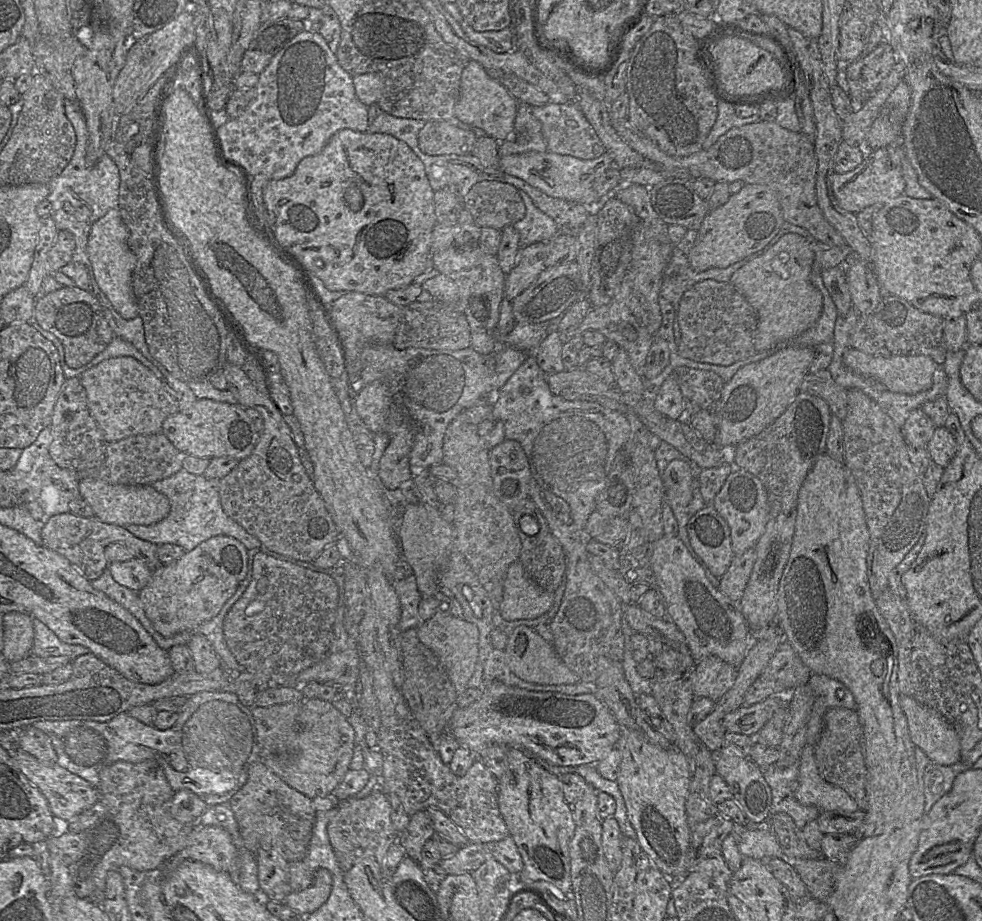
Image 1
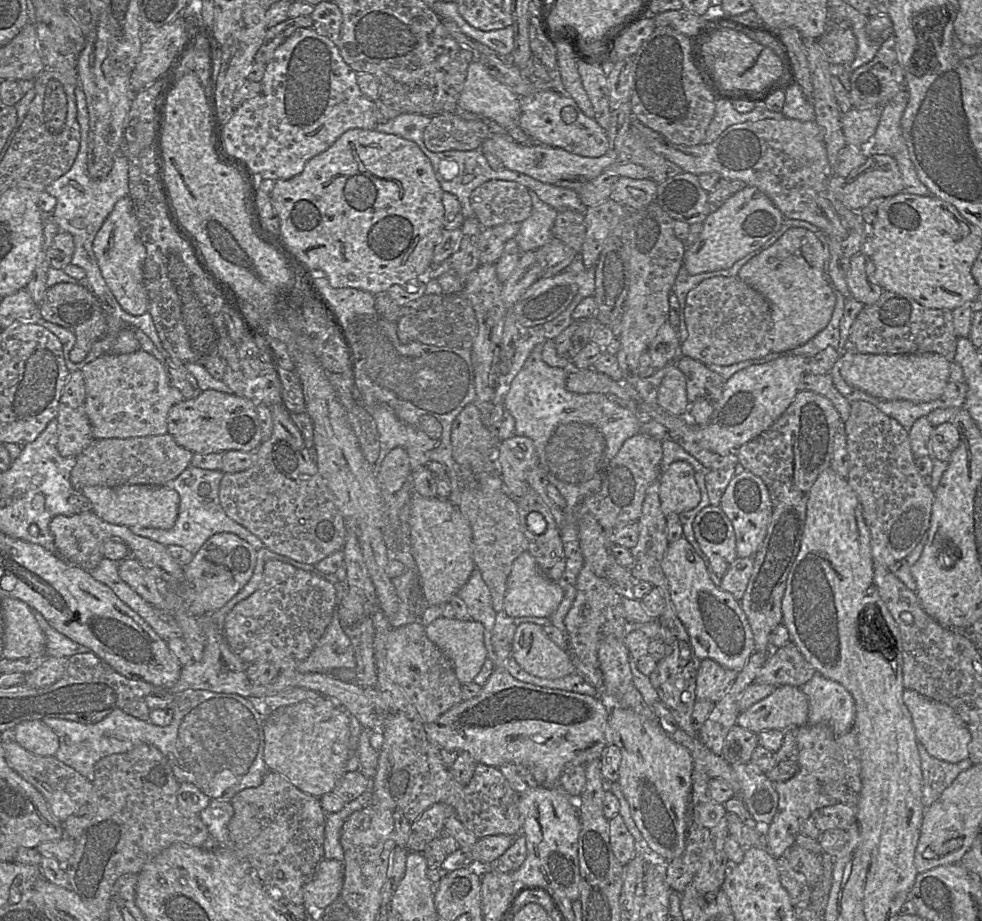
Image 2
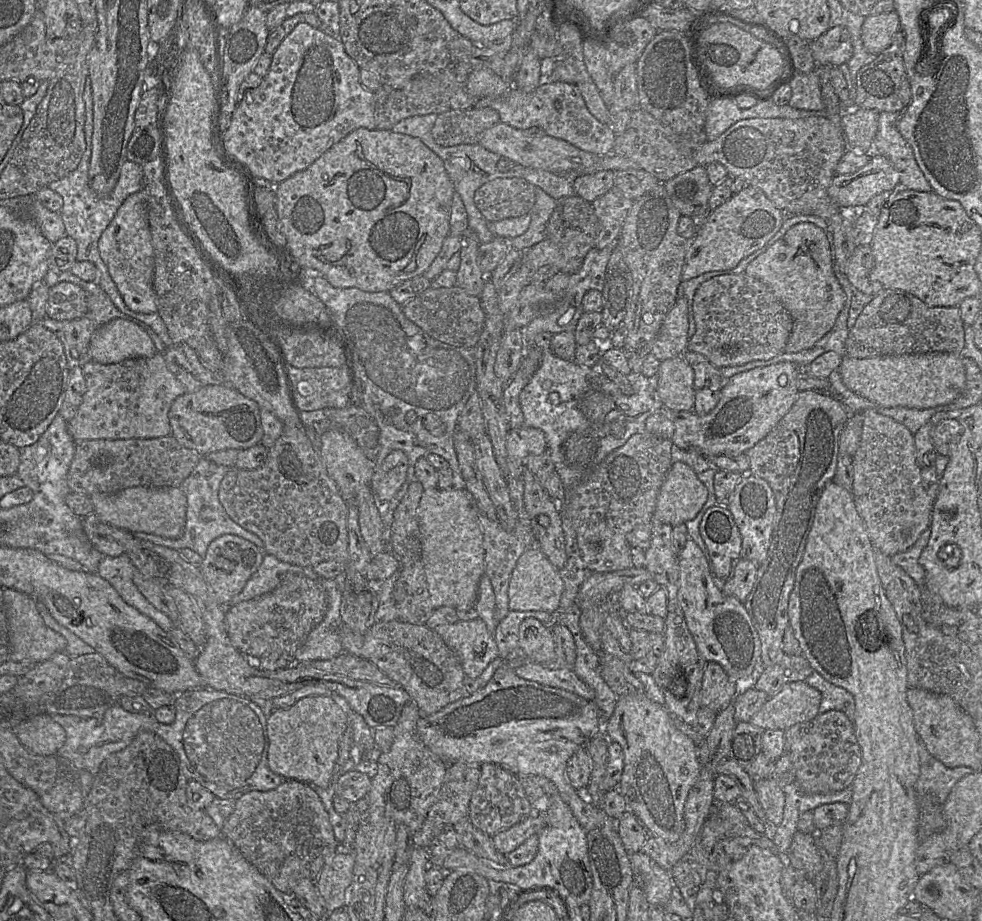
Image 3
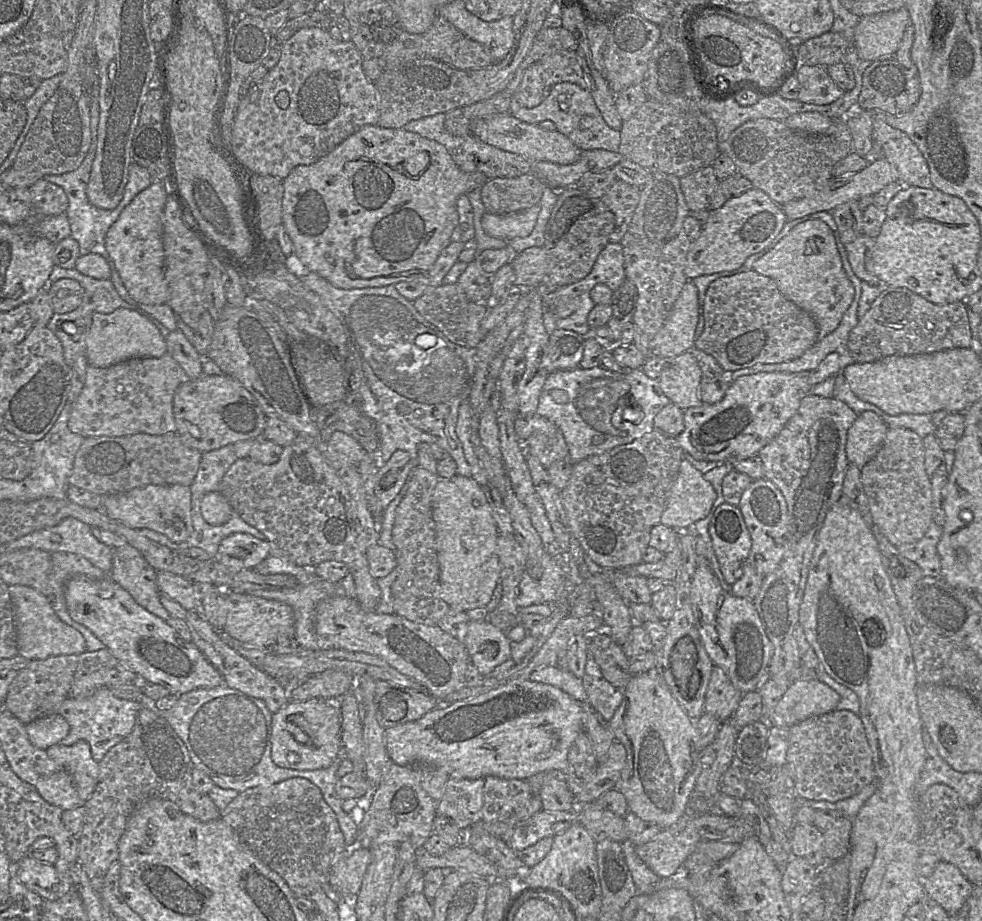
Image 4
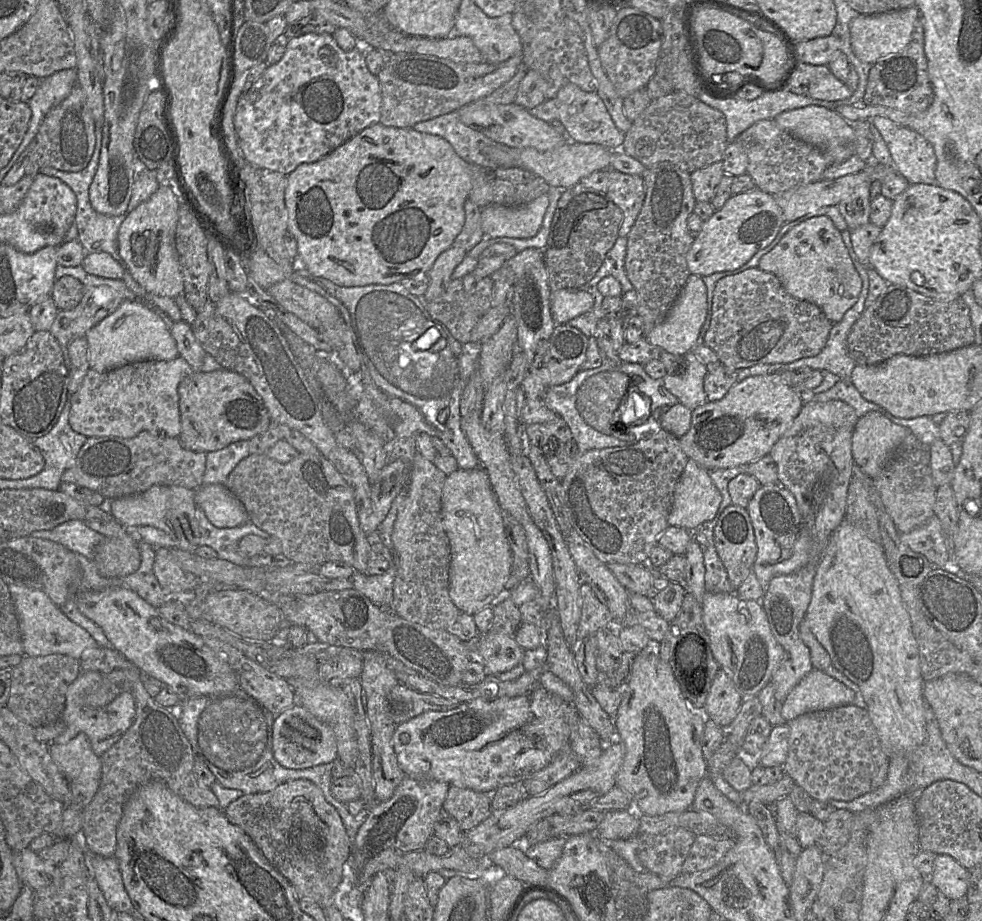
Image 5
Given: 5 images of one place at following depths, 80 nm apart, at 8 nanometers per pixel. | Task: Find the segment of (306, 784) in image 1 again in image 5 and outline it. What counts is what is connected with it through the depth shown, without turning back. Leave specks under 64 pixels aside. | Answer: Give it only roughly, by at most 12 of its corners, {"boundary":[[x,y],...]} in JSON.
{"boundary":[[299,703],[274,718],[273,756],[295,770],[338,759],[334,731]]}

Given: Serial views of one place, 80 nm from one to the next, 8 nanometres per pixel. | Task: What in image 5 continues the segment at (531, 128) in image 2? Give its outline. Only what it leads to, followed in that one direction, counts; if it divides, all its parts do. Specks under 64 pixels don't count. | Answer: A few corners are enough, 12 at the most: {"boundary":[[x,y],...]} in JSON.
{"boundary":[[573,83],[528,111],[575,143],[619,151],[625,133],[599,95]]}

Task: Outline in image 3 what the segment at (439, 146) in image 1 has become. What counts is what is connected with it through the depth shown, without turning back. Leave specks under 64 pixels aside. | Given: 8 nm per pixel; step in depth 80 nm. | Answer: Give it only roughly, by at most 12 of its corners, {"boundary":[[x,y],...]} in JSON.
{"boundary":[[490,107],[437,115],[431,135],[442,147],[477,144],[498,122]]}

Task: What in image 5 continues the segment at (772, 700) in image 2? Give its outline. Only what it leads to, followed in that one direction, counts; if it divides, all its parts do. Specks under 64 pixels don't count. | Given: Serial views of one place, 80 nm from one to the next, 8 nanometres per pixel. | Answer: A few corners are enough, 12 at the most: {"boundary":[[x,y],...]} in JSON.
{"boundary":[[812,669],[782,702],[785,723],[853,703],[855,693]]}

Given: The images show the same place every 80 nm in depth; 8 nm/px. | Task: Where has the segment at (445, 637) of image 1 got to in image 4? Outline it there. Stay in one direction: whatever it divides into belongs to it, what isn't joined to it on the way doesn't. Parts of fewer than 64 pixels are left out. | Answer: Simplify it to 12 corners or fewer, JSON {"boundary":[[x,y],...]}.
{"boundary":[[488,620],[457,635],[486,676],[511,658],[511,640]]}

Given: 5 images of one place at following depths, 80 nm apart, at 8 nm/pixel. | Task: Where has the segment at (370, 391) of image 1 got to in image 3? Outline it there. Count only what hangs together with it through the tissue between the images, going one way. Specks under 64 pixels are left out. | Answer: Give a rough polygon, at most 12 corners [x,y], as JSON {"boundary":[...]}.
{"boundary":[[390,452],[371,488],[379,502],[395,496],[407,478],[408,458]]}

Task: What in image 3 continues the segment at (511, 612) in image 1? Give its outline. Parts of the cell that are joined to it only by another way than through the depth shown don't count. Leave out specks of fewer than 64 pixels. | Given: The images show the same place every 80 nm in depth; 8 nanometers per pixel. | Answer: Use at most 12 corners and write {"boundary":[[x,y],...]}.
{"boundary":[[537,546],[512,572],[512,611],[553,613],[564,582]]}

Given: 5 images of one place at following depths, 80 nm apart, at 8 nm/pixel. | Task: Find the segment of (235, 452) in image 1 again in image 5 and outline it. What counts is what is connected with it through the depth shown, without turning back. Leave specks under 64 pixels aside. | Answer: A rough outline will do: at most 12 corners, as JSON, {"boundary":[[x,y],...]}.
{"boundary":[[226,370],[178,386],[181,445],[212,452],[266,431],[250,382]]}

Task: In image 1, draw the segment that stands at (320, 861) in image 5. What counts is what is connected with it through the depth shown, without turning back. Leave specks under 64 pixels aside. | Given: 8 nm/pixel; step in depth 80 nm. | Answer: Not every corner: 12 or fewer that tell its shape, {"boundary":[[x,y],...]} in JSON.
{"boundary":[[262,761],[227,804],[245,849],[288,861],[292,892],[312,884],[303,861],[312,799]]}

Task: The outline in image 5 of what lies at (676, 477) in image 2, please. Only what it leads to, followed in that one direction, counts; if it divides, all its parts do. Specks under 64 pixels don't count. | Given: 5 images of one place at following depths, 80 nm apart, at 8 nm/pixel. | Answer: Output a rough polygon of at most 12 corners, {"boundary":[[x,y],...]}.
{"boundary":[[688,459],[668,525],[695,529],[716,517],[721,494]]}

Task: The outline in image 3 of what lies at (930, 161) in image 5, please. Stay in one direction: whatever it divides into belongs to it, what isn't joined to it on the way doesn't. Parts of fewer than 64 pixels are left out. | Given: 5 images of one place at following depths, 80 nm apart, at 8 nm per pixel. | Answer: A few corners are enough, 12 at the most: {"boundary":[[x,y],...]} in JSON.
{"boundary":[[879,113],[869,150],[892,162],[903,187],[933,188],[897,129],[900,114]]}

